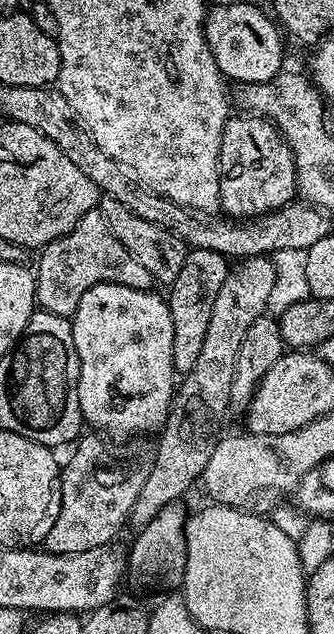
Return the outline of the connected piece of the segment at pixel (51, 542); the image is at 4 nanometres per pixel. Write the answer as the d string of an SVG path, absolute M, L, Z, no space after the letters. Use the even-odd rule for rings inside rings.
M90 432L77 439L70 459L65 459L60 470L60 497L58 499L58 515L56 524L52 524L52 532L48 532L44 546L51 554L71 554L72 552L88 552L92 548L111 545L114 538L125 527L130 519L132 508L136 504L136 496L140 496L140 488L144 488L146 470L143 467L126 466L118 462L114 454L110 454L110 446L105 437Z

